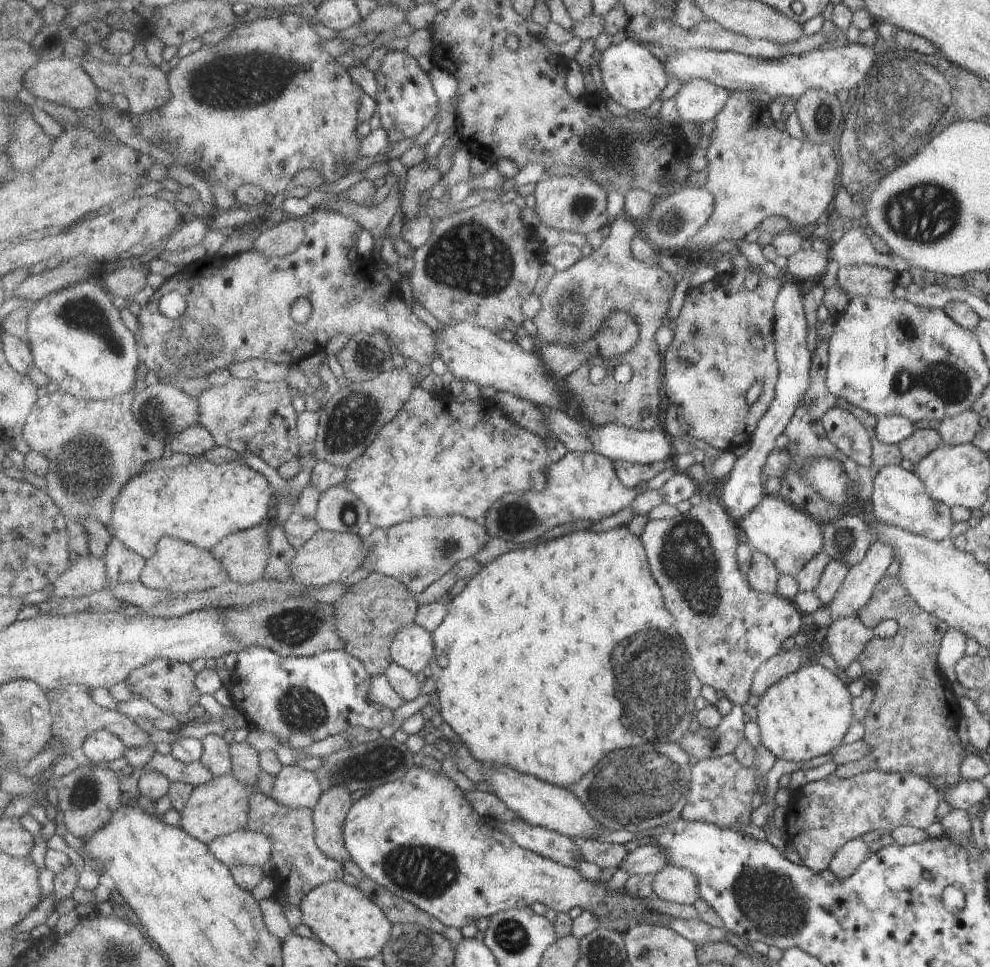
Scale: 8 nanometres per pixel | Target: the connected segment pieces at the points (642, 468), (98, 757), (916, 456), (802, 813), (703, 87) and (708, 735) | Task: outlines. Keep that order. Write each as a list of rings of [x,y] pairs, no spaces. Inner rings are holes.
[[[674,458],[651,465],[630,461],[617,461],[616,465],[622,482],[631,489],[638,489],[642,483],[654,480],[664,470],[674,470],[677,472]]]
[[[106,729],[94,732],[85,742],[83,751],[88,758],[96,763],[108,763],[124,758],[128,748],[117,734]]]
[[[918,429],[897,445],[903,458],[917,465],[923,458],[926,458],[926,455],[941,447],[943,440],[936,429]]]
[[[879,770],[866,771],[849,779],[841,779],[832,774],[831,777],[813,781],[795,791],[789,804],[785,807],[785,829],[790,842],[796,846],[799,862],[813,871],[823,871],[830,866],[834,853],[845,842],[861,837],[872,830],[892,830],[910,825],[925,831],[936,819],[936,809],[941,802],[938,790],[925,778],[912,773],[893,773]]]
[[[693,78],[676,96],[680,118],[684,122],[706,122],[725,108],[731,91],[703,78]]]
[[[741,706],[732,707],[732,710],[721,717],[716,728],[700,726],[696,734],[689,732],[680,744],[698,760],[729,755],[736,750],[739,742],[744,739],[743,712]]]

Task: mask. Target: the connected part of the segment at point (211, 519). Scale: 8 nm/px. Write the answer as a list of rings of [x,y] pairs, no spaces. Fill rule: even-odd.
[[[202,460],[178,468],[148,471],[125,486],[122,498],[115,506],[113,534],[148,561],[158,554],[158,544],[166,536],[182,538],[204,550],[214,550],[226,537],[268,523],[274,494],[274,487],[264,474],[238,461],[215,463]]]

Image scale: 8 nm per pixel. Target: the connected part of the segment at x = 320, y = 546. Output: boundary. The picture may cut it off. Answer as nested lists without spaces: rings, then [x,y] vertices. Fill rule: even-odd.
[[[322,529],[316,536],[298,549],[297,559],[293,564],[293,578],[302,581],[307,587],[325,587],[334,583],[344,583],[358,568],[368,560],[370,549],[357,534],[337,533]]]

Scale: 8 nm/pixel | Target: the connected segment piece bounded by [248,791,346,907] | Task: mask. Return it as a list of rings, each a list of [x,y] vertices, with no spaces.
[[[258,791],[251,798],[251,817],[248,828],[273,838],[274,869],[271,875],[276,882],[274,897],[282,896],[284,904],[292,903],[300,907],[309,892],[323,884],[344,880],[344,874],[346,874],[344,863],[330,858],[317,841],[315,812],[312,809],[287,807],[270,795]]]

